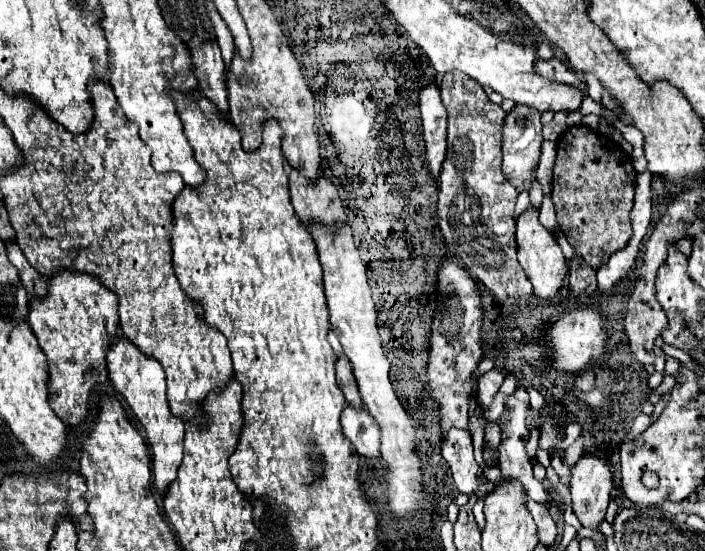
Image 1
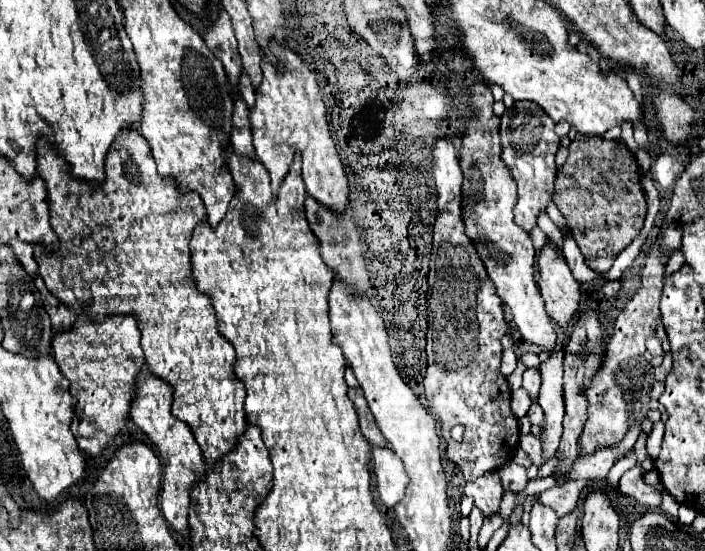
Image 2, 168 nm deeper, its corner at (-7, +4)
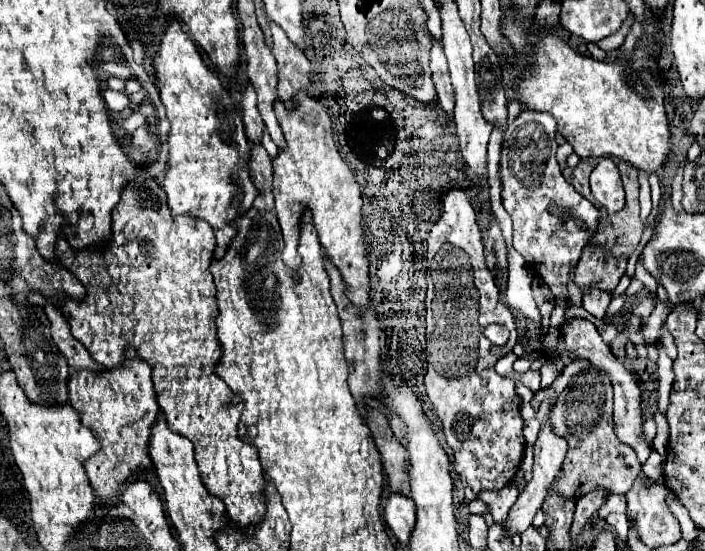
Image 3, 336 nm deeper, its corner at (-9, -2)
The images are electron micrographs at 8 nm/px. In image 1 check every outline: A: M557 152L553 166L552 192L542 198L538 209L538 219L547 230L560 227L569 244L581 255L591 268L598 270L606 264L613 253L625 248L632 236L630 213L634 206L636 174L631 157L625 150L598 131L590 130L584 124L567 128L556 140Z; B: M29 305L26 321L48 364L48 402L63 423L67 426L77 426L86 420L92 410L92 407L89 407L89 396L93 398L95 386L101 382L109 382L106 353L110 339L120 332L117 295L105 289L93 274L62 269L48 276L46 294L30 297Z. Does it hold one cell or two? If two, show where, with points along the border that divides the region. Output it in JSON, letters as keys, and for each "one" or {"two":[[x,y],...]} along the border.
{"A":{"two":[[551,194],[550,197],[558,226]]},"B":"one"}

